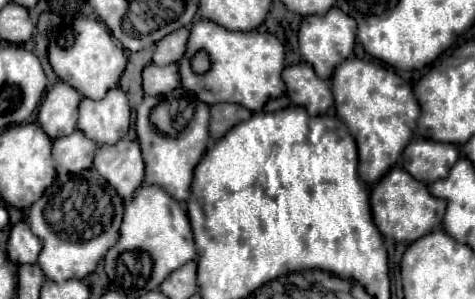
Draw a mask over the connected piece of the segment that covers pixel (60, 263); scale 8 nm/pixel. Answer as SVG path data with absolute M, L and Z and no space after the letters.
M93 168L55 180L53 186L49 186L49 190L45 190L45 194L29 208L31 230L43 242L37 260L43 274L53 282L65 282L71 278L83 280L89 276L107 250L117 242L121 218L123 202L119 194L109 184L101 184L101 178Z

